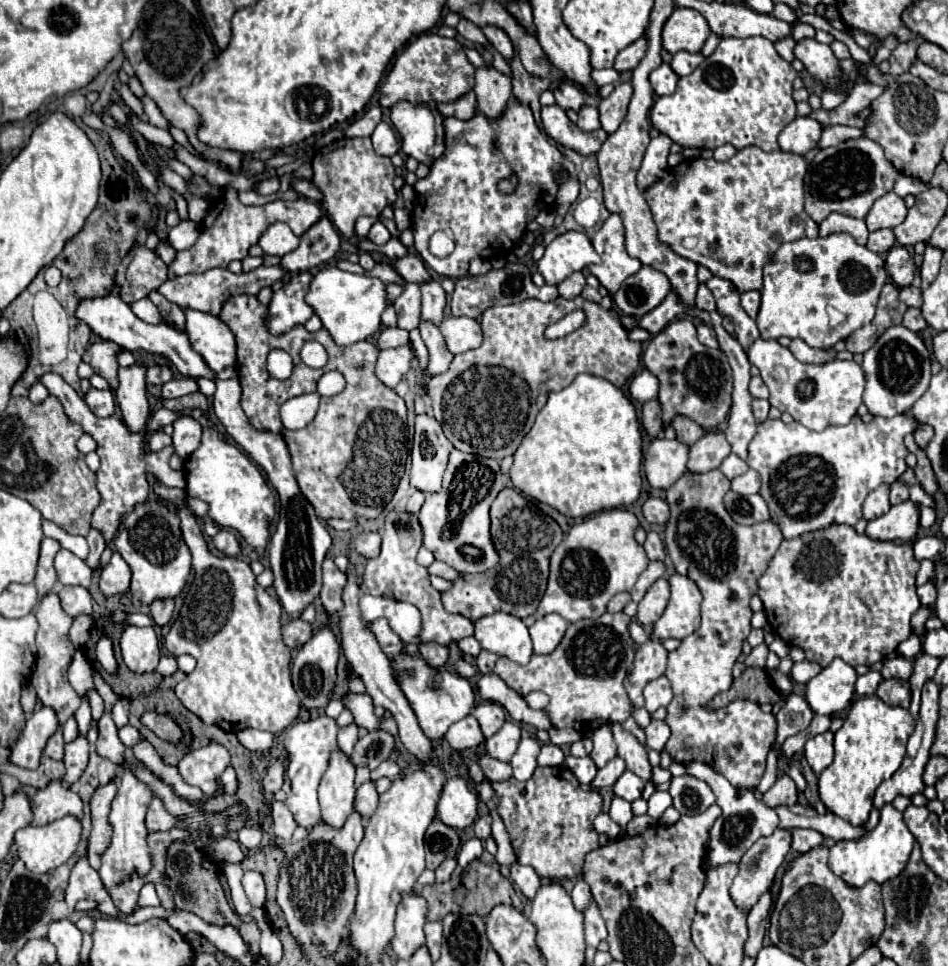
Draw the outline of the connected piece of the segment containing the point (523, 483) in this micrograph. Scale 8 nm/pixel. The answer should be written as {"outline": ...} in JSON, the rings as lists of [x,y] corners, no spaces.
{"outline":[[[579,374],[565,390],[549,394],[533,428],[513,454],[509,474],[519,492],[559,510],[567,518],[585,518],[597,510],[633,504],[641,492],[641,432],[631,400],[605,378]]]}

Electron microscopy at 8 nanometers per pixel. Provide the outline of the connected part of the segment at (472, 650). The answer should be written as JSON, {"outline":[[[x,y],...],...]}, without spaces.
{"outline":[[[473,636],[463,638],[461,642],[457,642],[457,646],[461,648],[461,652],[463,652],[463,654],[469,654],[469,656],[477,656],[477,654],[481,652],[481,644],[479,644]]]}

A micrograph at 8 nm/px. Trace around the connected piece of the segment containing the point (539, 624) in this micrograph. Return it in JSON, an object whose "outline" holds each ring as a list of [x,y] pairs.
{"outline":[[[559,614],[539,616],[537,622],[529,628],[533,652],[535,654],[551,654],[557,648],[557,644],[561,642],[565,630],[567,630],[567,622]]]}

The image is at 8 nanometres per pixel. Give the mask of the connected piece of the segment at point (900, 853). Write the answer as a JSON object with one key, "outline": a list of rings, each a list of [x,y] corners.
{"outline":[[[885,804],[881,808],[881,820],[873,830],[865,832],[857,840],[839,840],[831,846],[829,868],[845,882],[849,882],[849,886],[865,886],[865,882],[869,880],[883,884],[889,878],[895,878],[905,868],[913,844],[915,838],[903,820],[903,814],[895,810],[891,804]]]}

